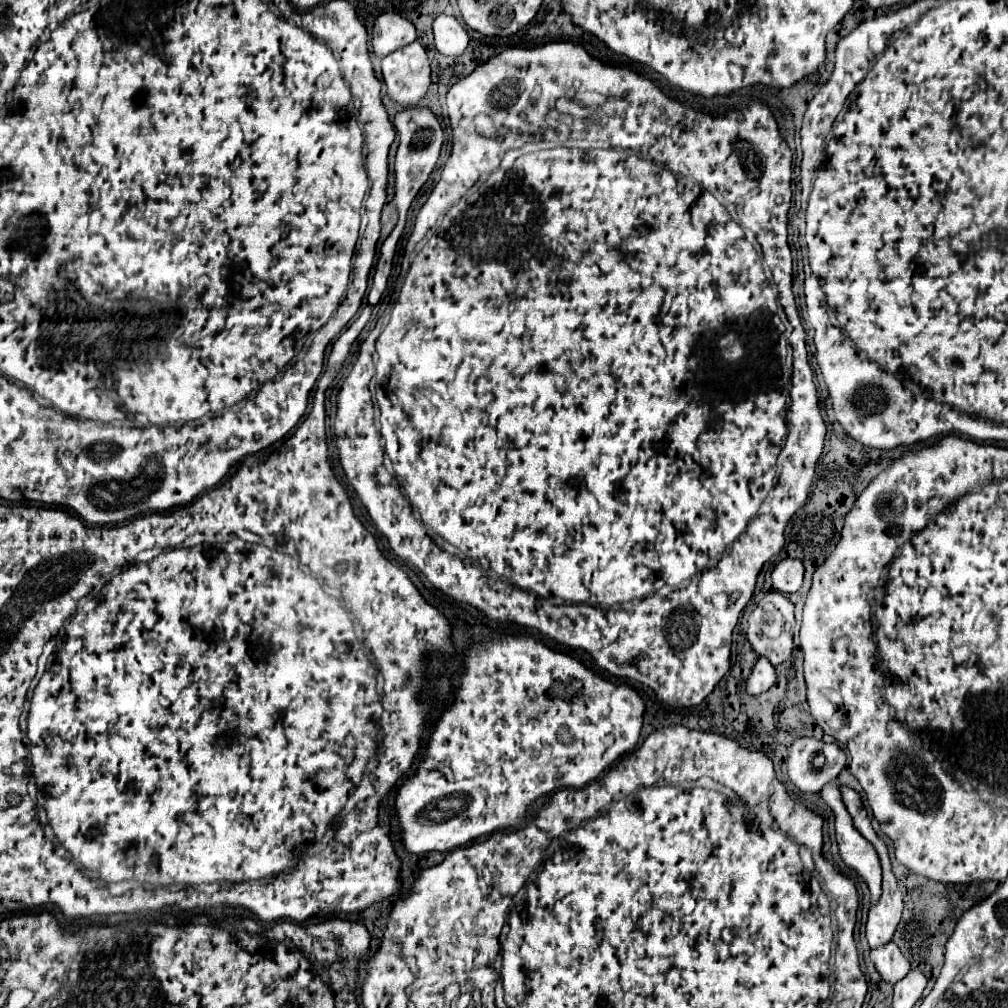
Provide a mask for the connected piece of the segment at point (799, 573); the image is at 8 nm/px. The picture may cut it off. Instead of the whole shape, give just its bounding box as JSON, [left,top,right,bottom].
[772,557,804,595]

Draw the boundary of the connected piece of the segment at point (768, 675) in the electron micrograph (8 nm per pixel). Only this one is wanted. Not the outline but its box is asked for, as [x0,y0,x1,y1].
[746,657,776,695]

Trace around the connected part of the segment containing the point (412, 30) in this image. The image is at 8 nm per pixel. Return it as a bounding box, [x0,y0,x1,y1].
[372,13,416,57]

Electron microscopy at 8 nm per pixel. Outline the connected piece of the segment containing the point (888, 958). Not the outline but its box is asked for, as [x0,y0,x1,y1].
[870,941,910,983]

